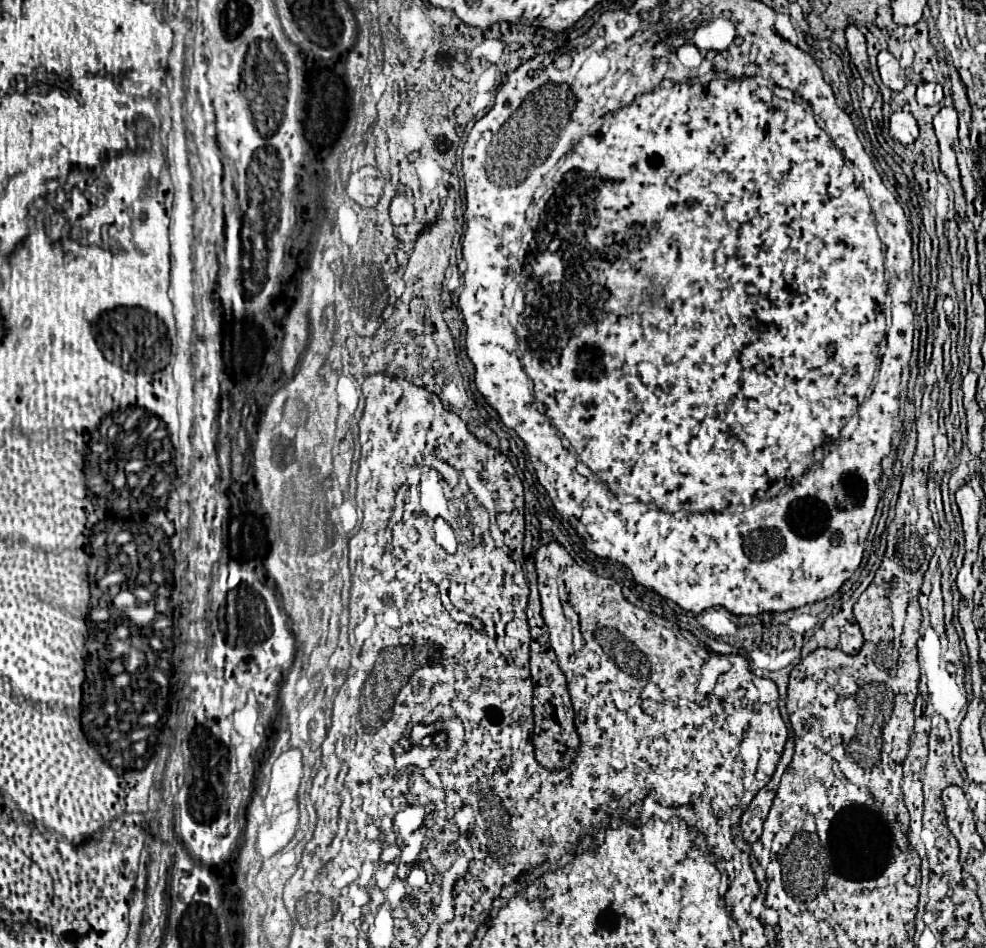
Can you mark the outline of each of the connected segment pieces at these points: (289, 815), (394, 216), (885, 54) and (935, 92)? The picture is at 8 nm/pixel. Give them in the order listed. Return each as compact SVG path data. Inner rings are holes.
M289 749L285 753L281 753L275 763L273 763L273 771L271 771L271 785L269 785L269 793L265 797L265 811L267 811L267 819L263 821L263 825L259 827L259 837L257 837L257 851L263 857L271 857L273 853L281 851L295 835L297 831L297 823L299 823L299 807L297 807L297 791L299 791L299 783L303 777L303 761L301 761L301 751L299 749Z
M397 195L391 201L389 217L393 225L409 225L413 221L413 205L403 195Z
M881 51L877 57L877 65L879 65L879 73L883 83L893 89L893 91L901 91L905 87L907 81L907 73L905 69L899 65L899 61L889 53L889 51Z
M921 83L917 87L919 105L937 105L943 99L943 89L939 83Z

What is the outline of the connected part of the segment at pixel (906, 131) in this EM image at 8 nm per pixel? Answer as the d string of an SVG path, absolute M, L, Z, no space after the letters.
M897 111L897 113L891 115L889 133L901 145L911 145L911 143L915 143L917 135L919 135L919 127L917 127L917 121L915 121L915 117L911 113Z

